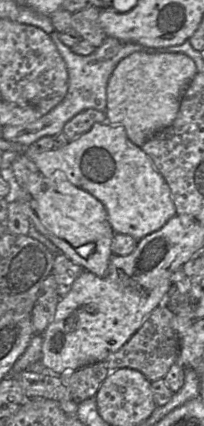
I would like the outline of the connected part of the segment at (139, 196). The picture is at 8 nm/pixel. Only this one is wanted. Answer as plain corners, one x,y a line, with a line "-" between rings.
94,123
87,133
64,147
30,159
44,177
65,176
97,198
106,208
115,234
130,235
139,241
177,215
169,185
148,155
128,138
122,125

